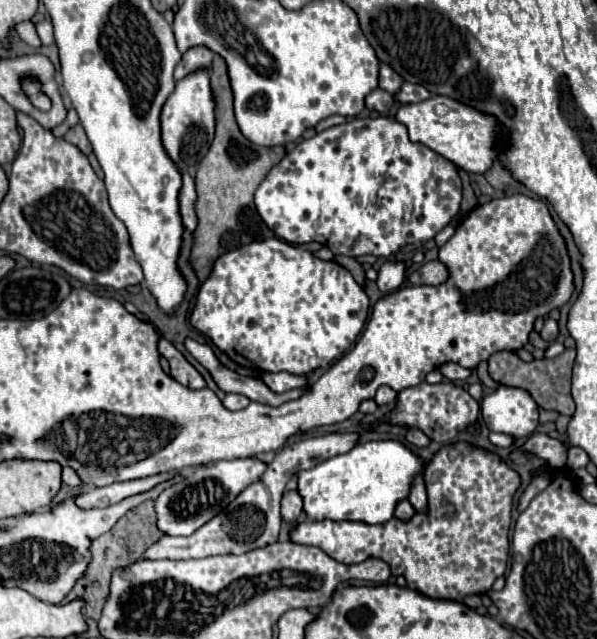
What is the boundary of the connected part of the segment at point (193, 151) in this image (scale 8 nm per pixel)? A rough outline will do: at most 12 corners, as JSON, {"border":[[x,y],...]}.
{"border":[[208,68],[176,82],[160,116],[162,144],[180,170],[214,140]]}

